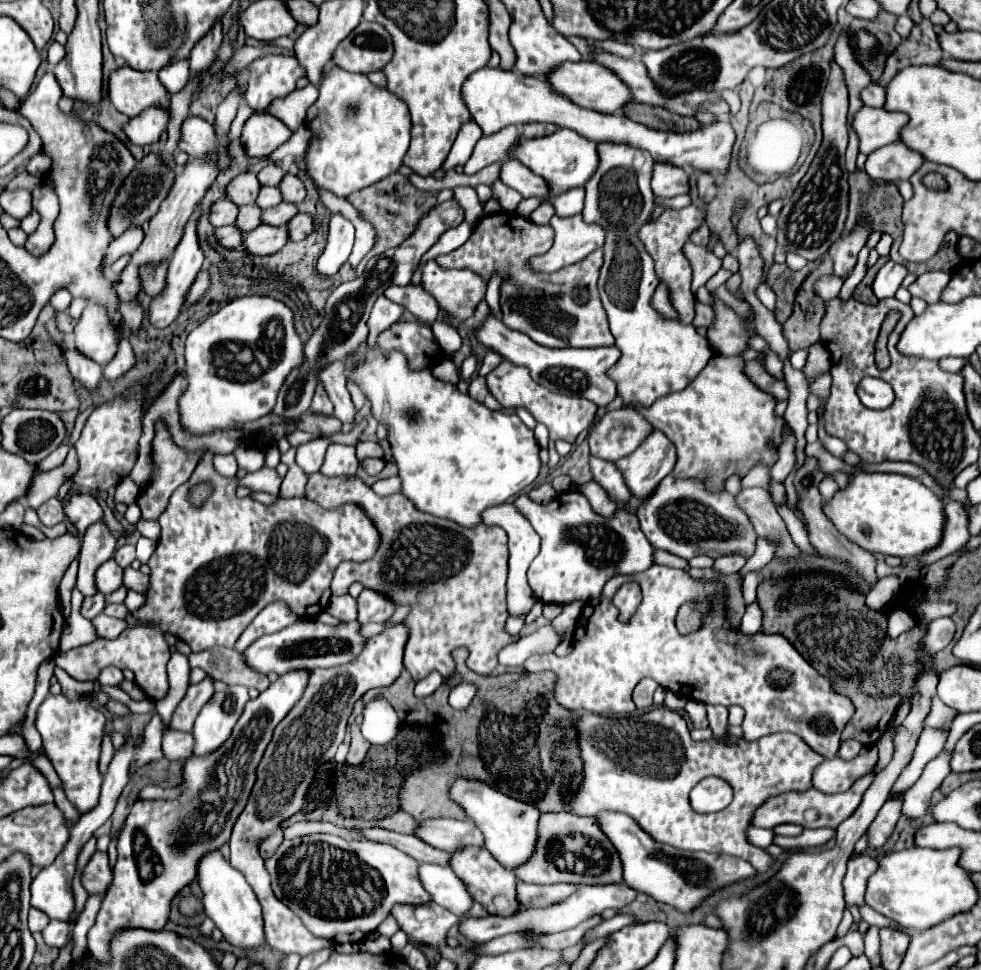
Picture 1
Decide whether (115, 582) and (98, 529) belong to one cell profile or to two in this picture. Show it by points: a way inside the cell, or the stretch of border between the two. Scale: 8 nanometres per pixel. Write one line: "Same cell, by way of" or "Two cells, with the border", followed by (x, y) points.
Two cells, with the border (98, 593), (98, 589), (96, 588), (95, 583), (96, 570), (98, 569), (98, 566), (101, 566), (104, 562), (107, 562), (110, 558), (113, 558)

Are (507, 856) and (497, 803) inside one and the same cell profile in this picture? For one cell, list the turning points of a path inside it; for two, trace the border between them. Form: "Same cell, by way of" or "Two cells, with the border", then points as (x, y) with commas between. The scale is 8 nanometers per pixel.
Same cell, by way of (502, 830)

